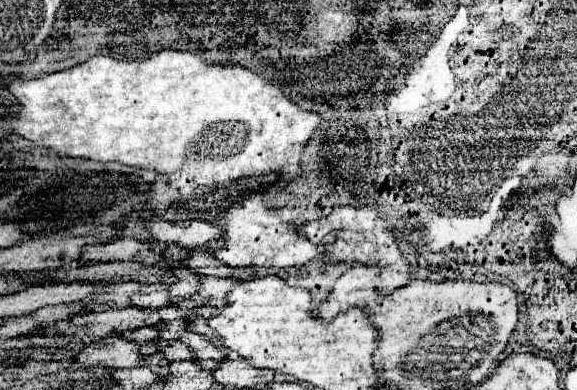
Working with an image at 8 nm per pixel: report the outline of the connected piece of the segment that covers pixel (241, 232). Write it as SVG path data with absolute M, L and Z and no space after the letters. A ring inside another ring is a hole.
M250 194L246 202L230 206L224 214L218 216L218 224L224 224L226 244L216 250L216 258L228 266L256 266L256 268L290 268L302 266L324 252L324 244L312 244L308 238L298 234L298 224L282 220L278 214L280 208L268 208L262 202L262 194ZM286 244L286 250L282 248Z

